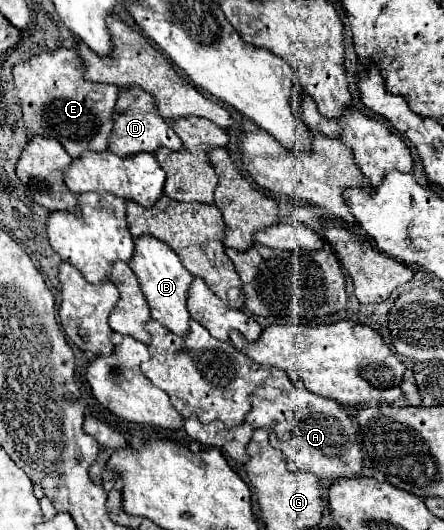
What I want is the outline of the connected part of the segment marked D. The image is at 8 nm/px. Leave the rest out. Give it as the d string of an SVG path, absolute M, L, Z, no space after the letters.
M141 87L119 89L119 99L113 111L113 131L109 137L109 151L121 157L127 157L127 155L135 155L141 151L153 153L157 147L169 147L173 151L179 151L181 141L173 133L171 125L161 115L157 115L155 101L147 91L143 91Z

